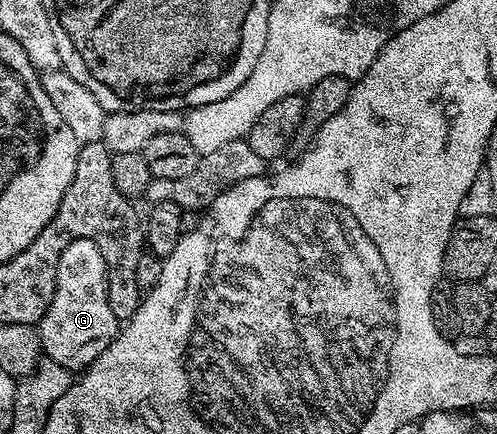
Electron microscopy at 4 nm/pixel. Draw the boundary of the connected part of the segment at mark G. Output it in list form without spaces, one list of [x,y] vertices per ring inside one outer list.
[[[72,238],[64,245],[59,254],[57,264],[57,284],[53,292],[53,300],[37,323],[39,332],[39,345],[42,353],[50,361],[57,362],[66,370],[82,372],[86,370],[105,348],[119,335],[121,319],[113,316],[113,308],[109,304],[109,292],[107,291],[107,261],[98,244],[92,238]]]

